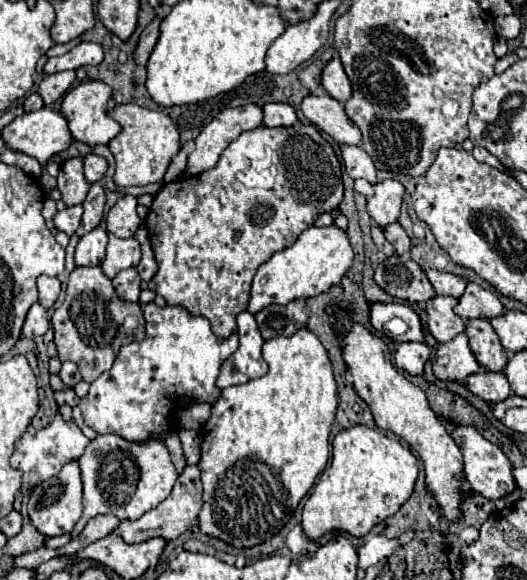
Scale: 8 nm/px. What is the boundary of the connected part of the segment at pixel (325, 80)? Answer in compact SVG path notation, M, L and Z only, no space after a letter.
M334 56L322 70L322 86L324 90L336 98L338 102L346 102L352 94L352 88L350 88L350 82L346 78L346 72L342 68L342 62L338 56Z

